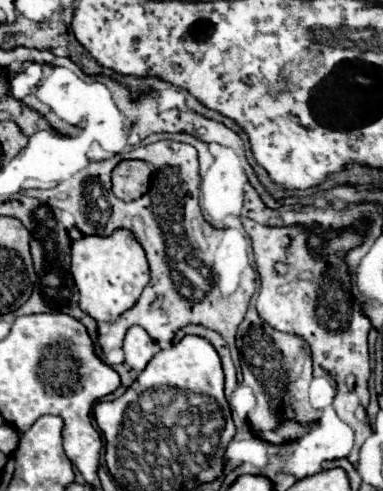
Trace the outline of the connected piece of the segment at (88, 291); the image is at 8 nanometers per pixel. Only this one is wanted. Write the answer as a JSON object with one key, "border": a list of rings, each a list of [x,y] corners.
{"border":[[[116,230],[112,236],[88,236],[72,244],[72,276],[80,290],[80,308],[96,322],[112,324],[122,312],[138,302],[148,284],[148,260],[144,248],[128,230]]]}

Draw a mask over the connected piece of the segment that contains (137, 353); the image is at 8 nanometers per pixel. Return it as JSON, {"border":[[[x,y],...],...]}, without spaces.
{"border":[[[132,326],[128,330],[124,340],[124,354],[126,364],[132,368],[132,372],[142,372],[158,352],[158,344],[140,326]]]}

